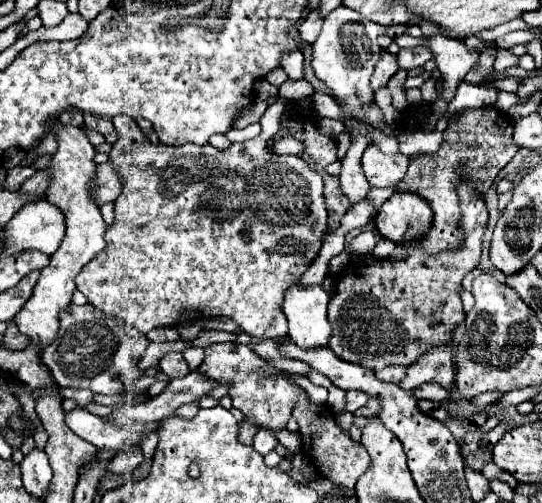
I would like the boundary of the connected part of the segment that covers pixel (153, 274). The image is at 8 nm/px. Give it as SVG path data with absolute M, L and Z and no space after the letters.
M117 115L113 119L117 129L117 143L111 147L111 163L123 175L123 193L115 201L115 221L107 229L105 239L107 247L95 255L77 275L75 285L77 289L89 299L91 305L97 309L125 319L129 325L137 327L141 333L149 333L157 327L175 327L179 325L179 317L183 319L211 319L211 317L229 317L237 321L237 325L251 337L260 339L281 339L287 333L287 319L283 319L281 299L285 289L299 281L307 267L317 257L323 245L323 233L327 225L327 209L323 197L323 177L319 171L301 155L275 155L267 147L267 137L261 133L257 139L233 143L229 149L221 151L213 145L193 145L187 143L183 147L167 147L167 145L153 145L143 131L139 129L137 121L129 115Z

